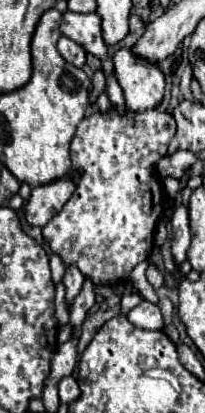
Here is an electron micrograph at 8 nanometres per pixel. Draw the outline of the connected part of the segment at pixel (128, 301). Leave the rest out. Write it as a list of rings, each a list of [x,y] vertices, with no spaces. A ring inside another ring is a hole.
[[[130,292],[130,294],[126,294],[126,296],[122,296],[122,314],[128,314],[134,306],[138,306],[142,302],[142,296],[138,294],[138,292]]]

